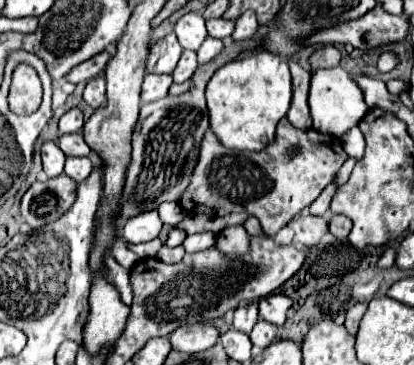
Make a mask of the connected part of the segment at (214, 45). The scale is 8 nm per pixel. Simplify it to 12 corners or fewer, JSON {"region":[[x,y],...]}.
{"region":[[214,37],[202,43],[198,49],[198,63],[212,61],[224,47]]}

